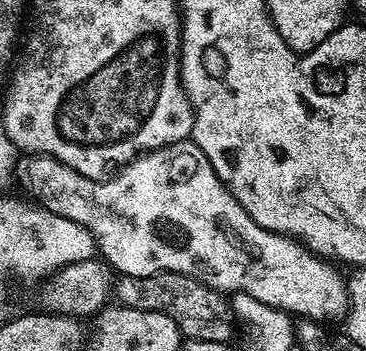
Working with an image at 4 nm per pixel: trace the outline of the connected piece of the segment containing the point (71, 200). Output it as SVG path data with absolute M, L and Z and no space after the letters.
M193 139L177 140L176 143L166 144L164 147L155 150L155 152L147 152L140 155L114 175L96 181L84 174L80 174L76 170L72 170L64 162L60 162L51 156L39 156L37 154L23 155L16 165L17 183L22 183L23 190L31 196L27 197L35 205L46 208L52 214L60 214L64 218L84 226L84 230L88 230L94 236L94 242L101 259L109 264L115 273L123 276L151 276L157 272L179 272L185 276L196 278L201 284L206 284L209 288L214 288L223 294L233 294L236 292L252 294L252 298L256 298L256 302L264 302L268 306L278 308L281 312L287 313L294 318L305 318L319 322L330 322L326 320L341 321L346 313L350 311L350 296L346 292L346 280L344 276L341 276L333 268L335 265L329 259L310 251L302 243L301 239L285 236L281 232L270 232L266 228L260 227L250 217L248 210L244 210L244 206L240 206L240 202L236 202L236 198L232 193L222 185L222 179L216 174L212 162L208 162L204 150L200 150L200 146L196 146Z

